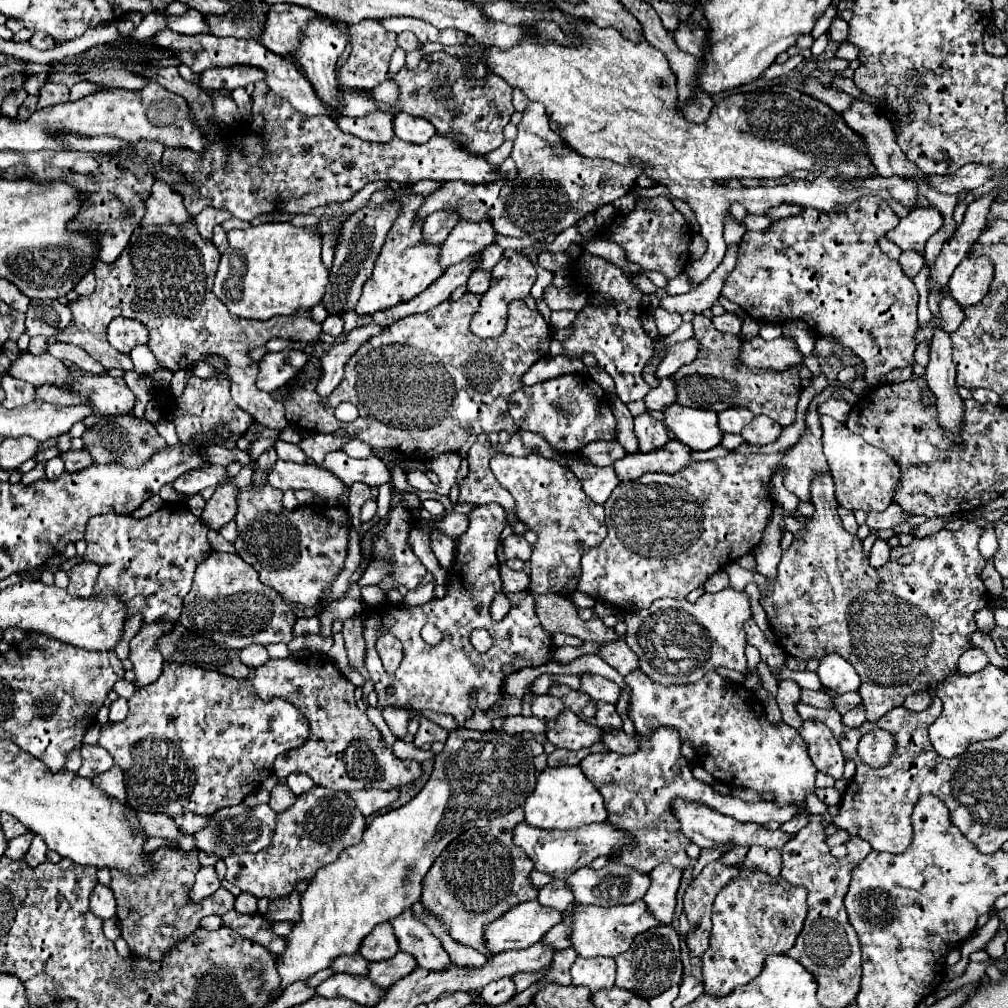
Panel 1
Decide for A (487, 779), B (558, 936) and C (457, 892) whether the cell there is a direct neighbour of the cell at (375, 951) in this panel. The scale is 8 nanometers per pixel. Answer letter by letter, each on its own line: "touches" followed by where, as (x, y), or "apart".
A: touches (370, 932)
B: apart
C: apart

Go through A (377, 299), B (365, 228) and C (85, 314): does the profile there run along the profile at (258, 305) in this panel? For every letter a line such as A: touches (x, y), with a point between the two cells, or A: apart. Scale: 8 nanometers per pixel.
A: apart
B: touches (325, 287)
C: touches (245, 317)

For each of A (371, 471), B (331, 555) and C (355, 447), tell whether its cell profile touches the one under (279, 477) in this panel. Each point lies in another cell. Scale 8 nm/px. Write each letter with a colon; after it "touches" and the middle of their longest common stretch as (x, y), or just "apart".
A: touches (335, 476)
B: touches (274, 487)
C: apart

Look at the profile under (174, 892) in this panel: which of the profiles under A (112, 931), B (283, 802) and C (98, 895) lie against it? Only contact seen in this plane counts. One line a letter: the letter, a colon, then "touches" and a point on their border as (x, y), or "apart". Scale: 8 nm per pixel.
A: touches (119, 925)
B: apart
C: touches (115, 899)

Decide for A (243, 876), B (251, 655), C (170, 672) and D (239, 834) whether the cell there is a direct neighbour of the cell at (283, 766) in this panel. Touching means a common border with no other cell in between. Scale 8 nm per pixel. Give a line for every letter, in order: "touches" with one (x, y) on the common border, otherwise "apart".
A: touches (331, 788)
B: touches (262, 664)
C: touches (297, 708)
D: apart

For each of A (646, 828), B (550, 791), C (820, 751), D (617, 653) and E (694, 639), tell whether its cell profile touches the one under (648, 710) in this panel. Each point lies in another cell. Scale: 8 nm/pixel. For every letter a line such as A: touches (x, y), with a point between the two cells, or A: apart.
A: touches (659, 729)
B: apart
C: touches (808, 750)
D: touches (631, 673)
E: touches (672, 683)

